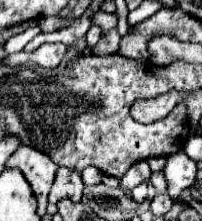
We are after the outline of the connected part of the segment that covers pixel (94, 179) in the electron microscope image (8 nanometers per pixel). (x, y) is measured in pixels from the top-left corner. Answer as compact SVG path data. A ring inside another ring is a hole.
M88 166L88 168L84 168L82 170L82 180L84 180L84 184L86 186L90 186L90 184L98 184L98 182L102 182L102 170L100 168L96 168L96 166Z

